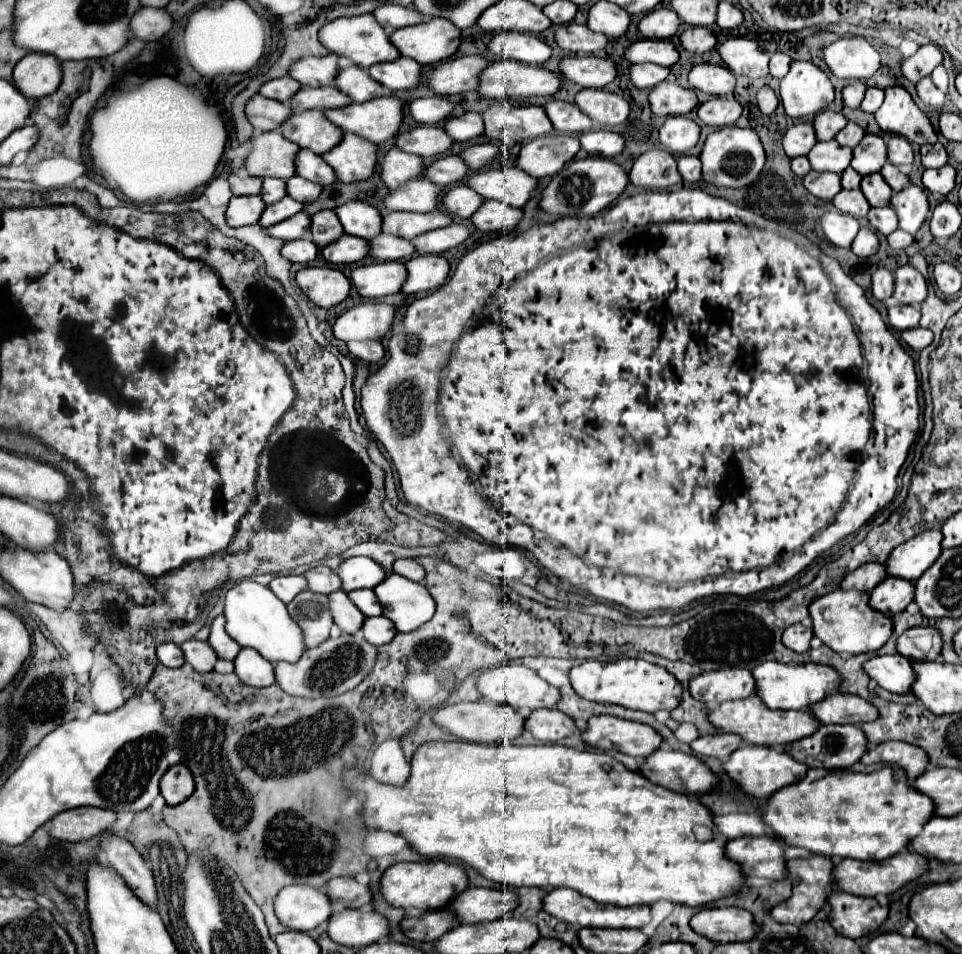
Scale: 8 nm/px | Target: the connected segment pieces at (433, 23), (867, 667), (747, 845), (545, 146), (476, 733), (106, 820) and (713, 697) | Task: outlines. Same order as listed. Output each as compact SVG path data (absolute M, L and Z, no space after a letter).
M432 18L418 26L394 30L390 42L402 56L414 58L420 64L436 64L458 50L460 30L446 18Z
M900 654L892 656L876 656L862 664L862 670L884 690L896 694L908 694L910 684L914 682L914 670L910 668L910 660Z
M740 836L724 846L726 858L736 862L742 876L780 880L786 876L786 862L780 844L774 836Z
M548 134L524 144L516 156L516 166L532 178L558 174L580 150L576 136Z
M458 702L452 706L444 706L432 714L432 722L460 740L480 742L480 744L492 744L502 738L512 740L522 734L522 726L524 726L524 718L514 708L496 702Z
M82 806L78 810L64 810L62 814L56 814L46 824L46 830L56 840L82 842L102 834L106 828L110 830L114 820L116 820L116 814L112 810Z
M724 668L702 672L688 684L690 694L702 704L720 704L726 700L748 698L754 694L754 678L744 668Z

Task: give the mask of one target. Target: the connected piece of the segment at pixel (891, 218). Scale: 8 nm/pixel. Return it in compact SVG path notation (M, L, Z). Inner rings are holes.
M886 206L886 208L870 208L870 212L866 214L866 218L868 218L870 226L874 230L878 230L880 234L884 234L884 236L892 234L898 228L896 212L890 206Z

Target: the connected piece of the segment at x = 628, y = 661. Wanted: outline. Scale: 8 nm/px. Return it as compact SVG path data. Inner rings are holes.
M620 658L612 662L584 662L580 666L574 666L568 672L568 678L578 696L602 704L618 704L630 710L670 712L678 706L682 698L682 686L668 670L640 658Z

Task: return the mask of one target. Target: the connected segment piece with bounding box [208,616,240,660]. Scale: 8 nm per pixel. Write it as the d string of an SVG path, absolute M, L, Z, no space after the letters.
M216 616L212 620L212 626L210 626L210 636L208 636L208 644L214 648L214 652L218 654L218 658L224 658L224 660L234 660L236 654L240 652L240 646L226 634L224 630L224 616Z

